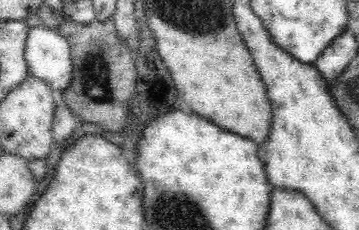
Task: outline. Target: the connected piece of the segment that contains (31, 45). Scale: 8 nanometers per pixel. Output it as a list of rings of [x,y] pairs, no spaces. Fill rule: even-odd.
[[[44,24],[29,27],[23,55],[28,74],[41,78],[55,93],[70,84],[71,48],[56,28]]]

